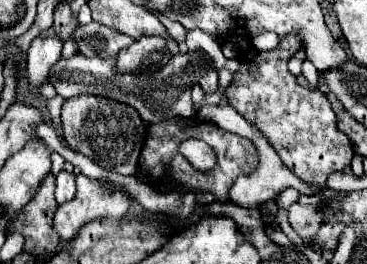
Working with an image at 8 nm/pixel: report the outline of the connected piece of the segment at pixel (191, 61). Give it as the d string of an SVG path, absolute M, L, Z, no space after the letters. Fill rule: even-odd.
M204 33L204 55L202 57L192 57L192 55L174 55L154 77L148 85L140 85L140 83L132 83L132 75L118 75L114 71L114 59L90 59L84 55L74 55L70 59L60 59L54 69L50 71L50 81L56 89L58 95L62 95L64 99L70 97L78 97L84 93L90 95L100 95L100 97L108 97L108 99L116 99L122 103L132 105L134 109L138 109L138 113L144 117L146 123L150 121L164 121L166 117L174 117L174 115L182 115L182 117L194 117L196 109L194 103L190 99L190 89L194 83L200 81L202 75L210 73L210 71L220 71L220 69L228 69L232 73L240 71L244 65L240 59L226 59L222 55L222 43L214 41L214 37L210 37L208 33Z

